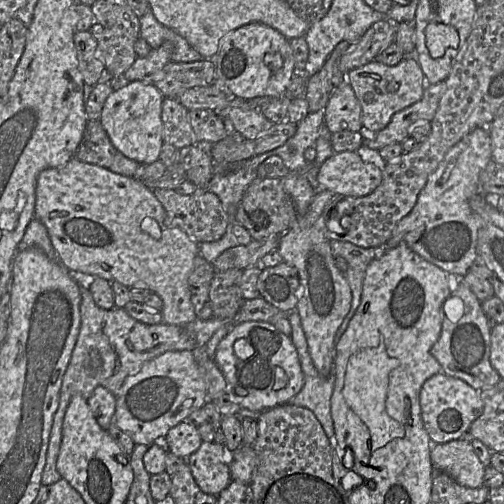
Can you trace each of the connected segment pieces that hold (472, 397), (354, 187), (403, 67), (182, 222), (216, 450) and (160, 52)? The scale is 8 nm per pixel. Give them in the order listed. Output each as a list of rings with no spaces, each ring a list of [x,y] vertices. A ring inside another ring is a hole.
[[[444,372],[435,374],[424,382],[419,401],[424,427],[431,441],[437,444],[462,438],[483,410],[478,390],[465,381],[448,376]]]
[[[358,151],[334,153],[317,173],[319,188],[342,196],[363,197],[382,182],[383,170],[376,163],[364,160]]]
[[[406,56],[396,66],[388,66],[373,60],[350,70],[346,74],[346,82],[351,85],[361,104],[363,128],[373,132],[384,129],[394,114],[418,102],[427,85],[418,61],[412,56]]]
[[[161,188],[153,191],[172,225],[183,230],[196,243],[217,241],[225,234],[229,215],[224,210],[221,200],[213,192],[198,190],[190,195],[182,195],[174,189]]]
[[[203,441],[200,447],[186,459],[200,489],[218,496],[232,480],[228,450],[216,442]]]
[[[165,41],[160,47],[152,49],[146,57],[137,57],[131,67],[124,73],[125,78],[154,84],[160,80],[160,73],[172,62],[173,44]]]

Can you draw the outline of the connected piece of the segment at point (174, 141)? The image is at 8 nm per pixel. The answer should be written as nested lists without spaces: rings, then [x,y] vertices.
[[[164,98],[161,119],[163,123],[163,139],[177,149],[196,144],[192,130],[189,110],[176,99]]]

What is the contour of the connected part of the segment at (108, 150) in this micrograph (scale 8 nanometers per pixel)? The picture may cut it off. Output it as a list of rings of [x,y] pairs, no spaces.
[[[99,120],[87,122],[82,141],[75,153],[78,160],[105,167],[115,173],[135,177],[140,163],[127,158],[111,143]]]

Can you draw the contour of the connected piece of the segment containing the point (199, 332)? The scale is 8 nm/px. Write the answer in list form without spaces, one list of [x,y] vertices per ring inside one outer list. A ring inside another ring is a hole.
[[[81,288],[81,326],[71,359],[63,377],[60,389],[60,401],[53,417],[46,462],[42,473],[41,484],[51,485],[61,479],[56,463],[62,441],[62,425],[64,415],[73,395],[80,394],[89,399],[97,386],[103,386],[115,396],[118,394],[126,378],[137,372],[147,361],[173,350],[193,350],[205,346],[212,335],[223,326],[234,326],[246,321],[268,321],[273,317],[287,317],[261,297],[246,300],[234,318],[209,319],[197,318],[185,325],[145,324],[131,317],[124,308],[100,308],[89,288]]]

